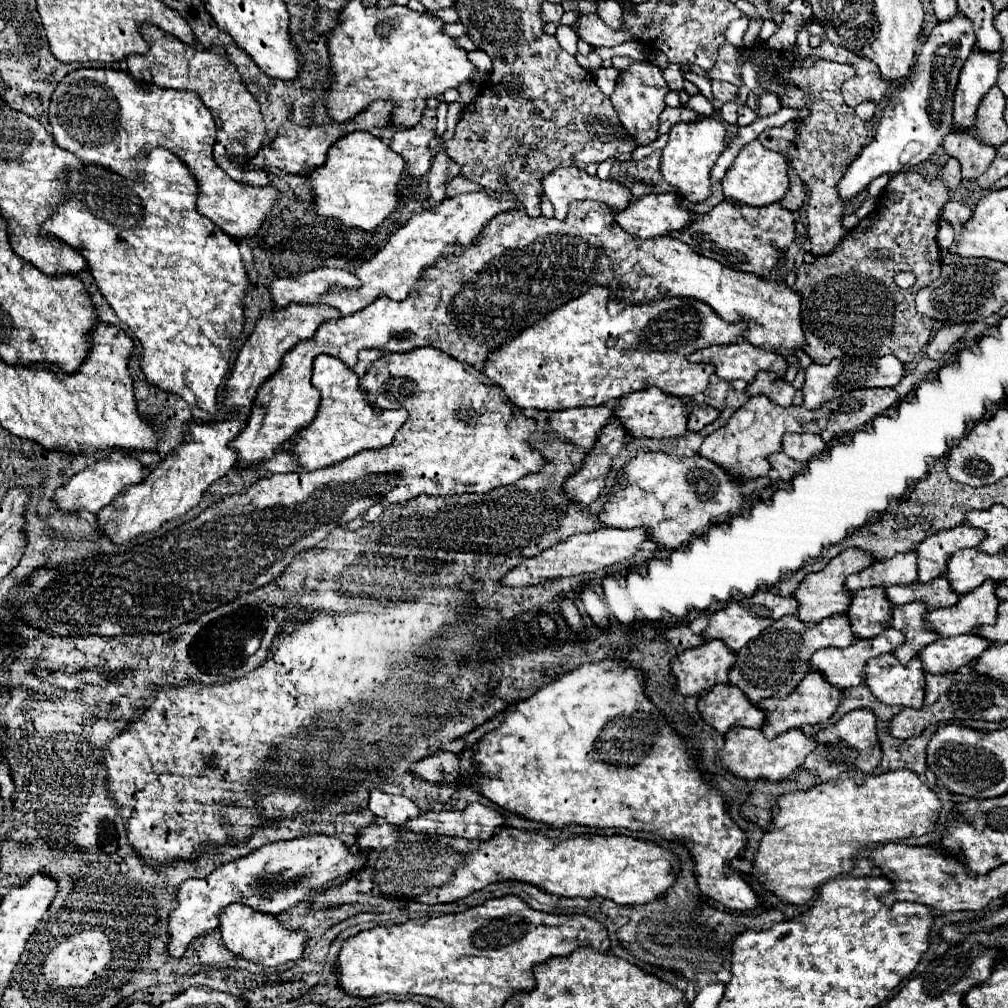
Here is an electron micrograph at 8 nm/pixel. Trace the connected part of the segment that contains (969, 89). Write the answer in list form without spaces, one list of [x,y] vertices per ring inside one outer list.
[[[972,50],[968,56],[954,96],[954,128],[972,128],[982,96],[996,84],[1000,72],[1000,52]]]

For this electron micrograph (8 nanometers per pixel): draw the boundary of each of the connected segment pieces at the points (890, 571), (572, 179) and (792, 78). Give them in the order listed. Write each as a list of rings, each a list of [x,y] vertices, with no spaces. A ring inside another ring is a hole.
[[[916,552],[896,554],[890,560],[880,560],[868,568],[864,568],[858,574],[852,574],[846,580],[846,588],[856,592],[870,586],[892,586],[892,584],[912,584],[918,580],[916,574]]]
[[[576,166],[556,168],[552,174],[548,174],[542,180],[542,188],[544,188],[546,198],[552,202],[552,206],[554,206],[554,218],[558,218],[558,220],[566,218],[568,206],[574,200],[598,200],[598,202],[608,204],[614,210],[624,210],[632,202],[632,192],[624,184],[614,182],[614,180],[600,180],[600,178],[588,176],[584,170],[580,170]]]
[[[758,40],[752,48],[746,48],[744,52],[738,50],[738,46],[726,42],[720,46],[716,68],[708,70],[706,76],[710,80],[724,80],[738,88],[742,88],[742,66],[746,62],[752,62],[758,82],[764,90],[770,90],[770,84],[780,84],[786,92],[778,94],[780,104],[786,108],[806,108],[810,112],[808,118],[796,118],[784,124],[782,128],[766,128],[758,140],[764,148],[782,152],[790,158],[792,168],[804,182],[804,188],[808,190],[806,196],[806,216],[808,216],[808,238],[812,242],[812,254],[828,254],[840,240],[844,238],[846,230],[842,226],[844,206],[846,200],[838,194],[838,182],[848,172],[848,166],[858,158],[864,144],[870,142],[868,126],[864,120],[860,120],[850,108],[840,92],[840,84],[854,76],[854,70],[846,64],[828,62],[816,56],[808,56],[804,60],[798,60],[796,56],[796,44],[786,50],[770,50],[768,42]],[[802,122],[802,124],[796,124]]]

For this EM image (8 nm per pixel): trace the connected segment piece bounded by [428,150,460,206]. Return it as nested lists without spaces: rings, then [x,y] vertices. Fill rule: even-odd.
[[[444,150],[434,156],[432,168],[428,172],[428,202],[430,202],[430,206],[444,200],[448,182],[452,178],[456,178],[458,174],[460,174],[458,164],[454,164],[452,158],[448,158],[448,154]]]

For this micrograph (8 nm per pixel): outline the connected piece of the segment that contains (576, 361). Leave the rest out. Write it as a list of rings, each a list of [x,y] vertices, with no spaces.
[[[608,286],[590,288],[576,300],[564,304],[556,312],[550,312],[540,324],[526,328],[516,340],[504,344],[496,354],[486,360],[484,374],[504,388],[506,396],[518,408],[538,408],[538,410],[566,410],[578,406],[600,406],[620,396],[638,392],[644,386],[656,386],[668,394],[692,398],[706,390],[714,366],[710,362],[692,364],[688,356],[696,350],[708,348],[712,344],[728,344],[742,338],[748,324],[722,320],[706,302],[696,298],[662,298],[646,304],[626,304],[618,316],[608,314],[608,304],[618,292]]]

